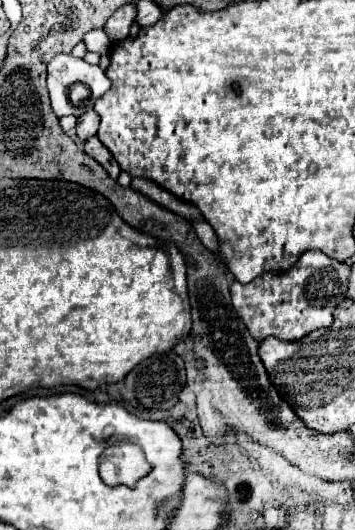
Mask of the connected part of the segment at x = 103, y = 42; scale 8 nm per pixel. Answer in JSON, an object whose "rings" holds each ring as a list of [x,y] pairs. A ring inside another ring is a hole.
{"rings":[[[97,28],[97,30],[87,32],[83,36],[83,42],[85,42],[85,46],[87,46],[89,52],[99,52],[101,56],[109,52],[109,44],[111,44],[109,38],[107,38],[107,34],[103,32],[103,28]]]}

